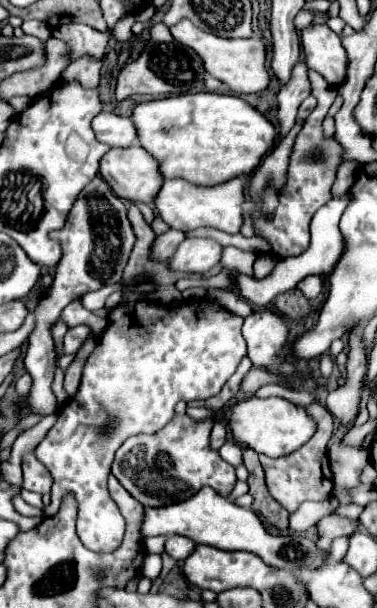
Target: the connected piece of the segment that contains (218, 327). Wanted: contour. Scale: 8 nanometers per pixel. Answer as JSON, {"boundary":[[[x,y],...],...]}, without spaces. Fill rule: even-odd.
{"boundary":[[[141,299],[137,303],[115,307],[109,313],[109,327],[101,335],[93,355],[87,359],[79,393],[59,409],[55,427],[35,447],[37,459],[49,467],[55,479],[51,487],[51,503],[43,509],[45,515],[55,515],[63,495],[69,491],[75,493],[79,501],[77,535],[81,543],[91,551],[115,551],[125,535],[125,519],[107,491],[107,477],[111,473],[115,451],[131,435],[157,433],[161,427],[165,427],[169,419],[173,419],[175,405],[179,401],[189,403],[193,399],[209,399],[217,395],[237,369],[239,361],[247,355],[241,325],[243,317],[237,317],[227,309],[205,309],[199,301],[161,305]]]}

